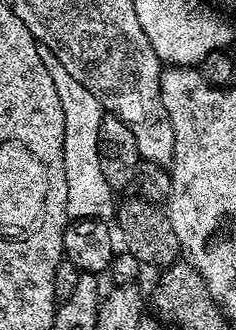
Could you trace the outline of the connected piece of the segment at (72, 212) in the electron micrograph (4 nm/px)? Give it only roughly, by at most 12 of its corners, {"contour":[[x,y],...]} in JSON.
{"contour":[[44,46],[65,112],[68,219],[117,214],[101,172],[103,106]]}

